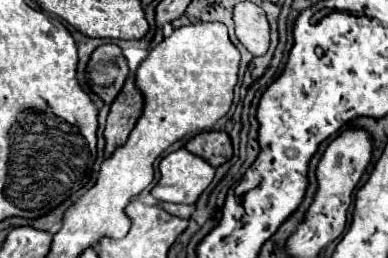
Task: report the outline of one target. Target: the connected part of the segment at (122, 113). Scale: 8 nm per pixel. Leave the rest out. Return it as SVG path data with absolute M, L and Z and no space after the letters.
M129 75L121 95L117 95L117 99L113 101L109 117L107 117L105 157L109 157L115 151L115 147L119 147L127 141L127 137L129 137L131 129L135 127L135 123L139 121L141 113L143 113L143 95L141 95L141 91L137 91L135 75Z

